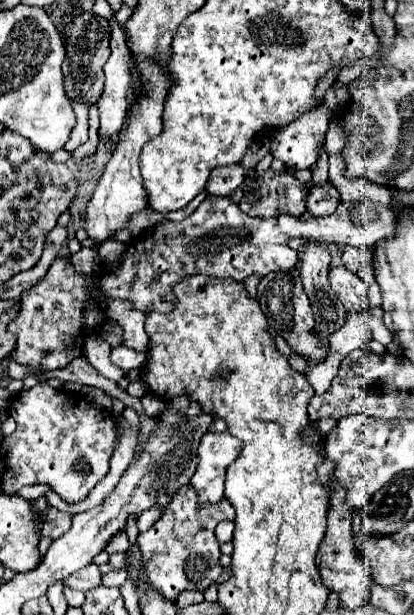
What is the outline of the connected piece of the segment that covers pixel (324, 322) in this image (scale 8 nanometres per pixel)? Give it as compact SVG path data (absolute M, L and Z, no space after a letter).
M307 241L301 253L301 281L303 289L309 295L313 315L317 319L317 331L321 335L331 335L345 323L345 307L329 285L329 269L331 269L331 253L325 245L315 241Z

